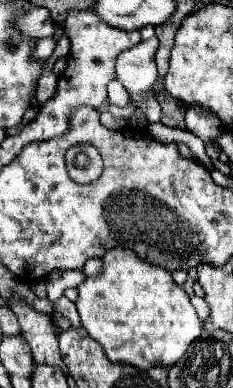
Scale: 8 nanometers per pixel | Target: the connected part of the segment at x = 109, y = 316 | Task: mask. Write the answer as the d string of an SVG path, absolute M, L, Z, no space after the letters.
M123 248L109 250L103 256L103 272L79 286L77 312L83 328L103 346L111 362L141 370L149 370L155 364L163 368L177 364L189 344L201 334L197 312L185 290L173 282L171 272L145 264Z

